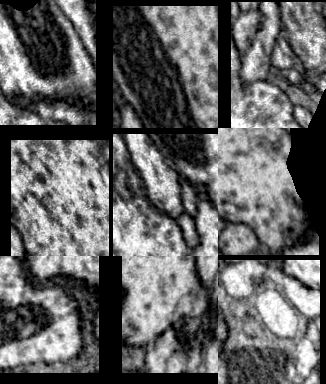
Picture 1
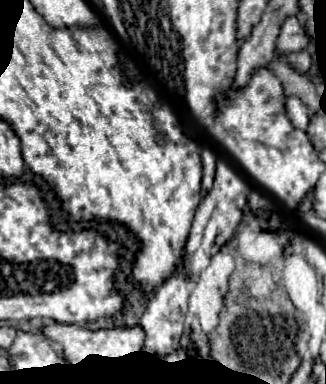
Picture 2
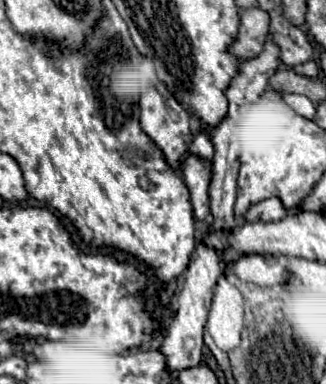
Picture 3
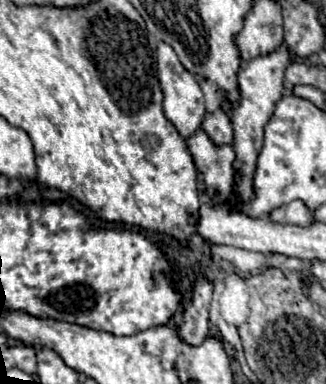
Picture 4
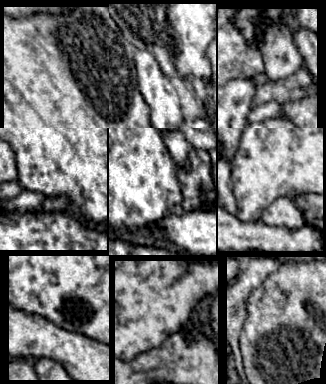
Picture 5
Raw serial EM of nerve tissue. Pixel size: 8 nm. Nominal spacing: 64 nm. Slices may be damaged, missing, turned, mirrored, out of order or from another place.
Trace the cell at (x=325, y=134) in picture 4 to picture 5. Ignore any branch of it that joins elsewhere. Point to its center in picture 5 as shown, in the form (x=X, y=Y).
(x=282, y=154)

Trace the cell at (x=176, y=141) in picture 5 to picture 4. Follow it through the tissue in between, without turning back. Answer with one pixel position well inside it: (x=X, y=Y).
(x=216, y=162)

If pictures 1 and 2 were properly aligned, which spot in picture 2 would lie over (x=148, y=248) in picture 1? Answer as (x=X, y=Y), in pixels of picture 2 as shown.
(x=166, y=187)

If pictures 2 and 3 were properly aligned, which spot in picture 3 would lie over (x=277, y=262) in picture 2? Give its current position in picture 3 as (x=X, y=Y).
(x=278, y=287)

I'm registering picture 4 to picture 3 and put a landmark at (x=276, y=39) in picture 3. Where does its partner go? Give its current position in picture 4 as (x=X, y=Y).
(x=290, y=23)

